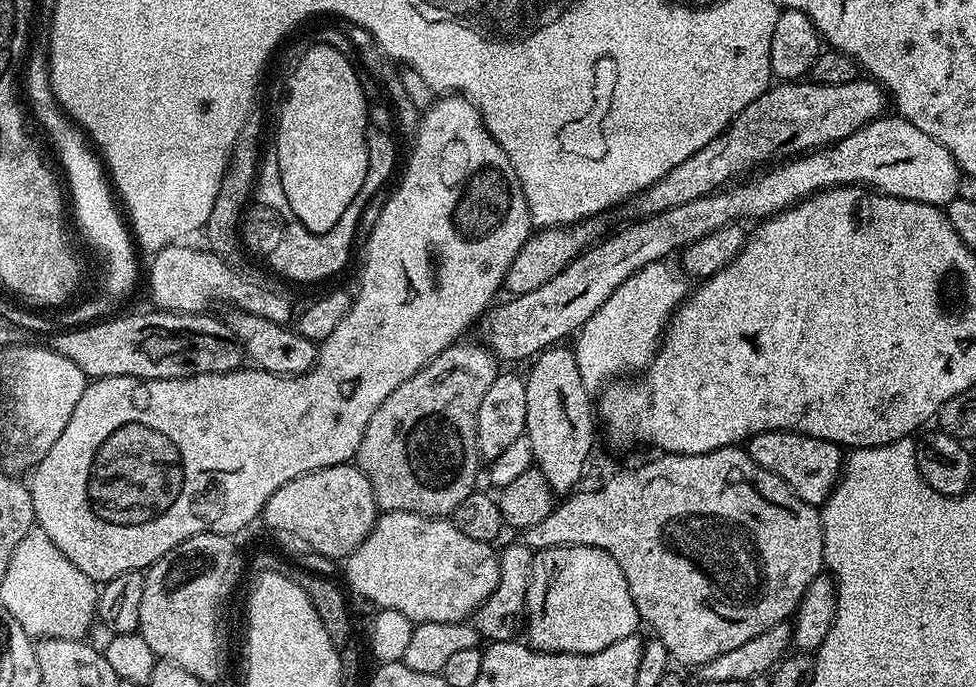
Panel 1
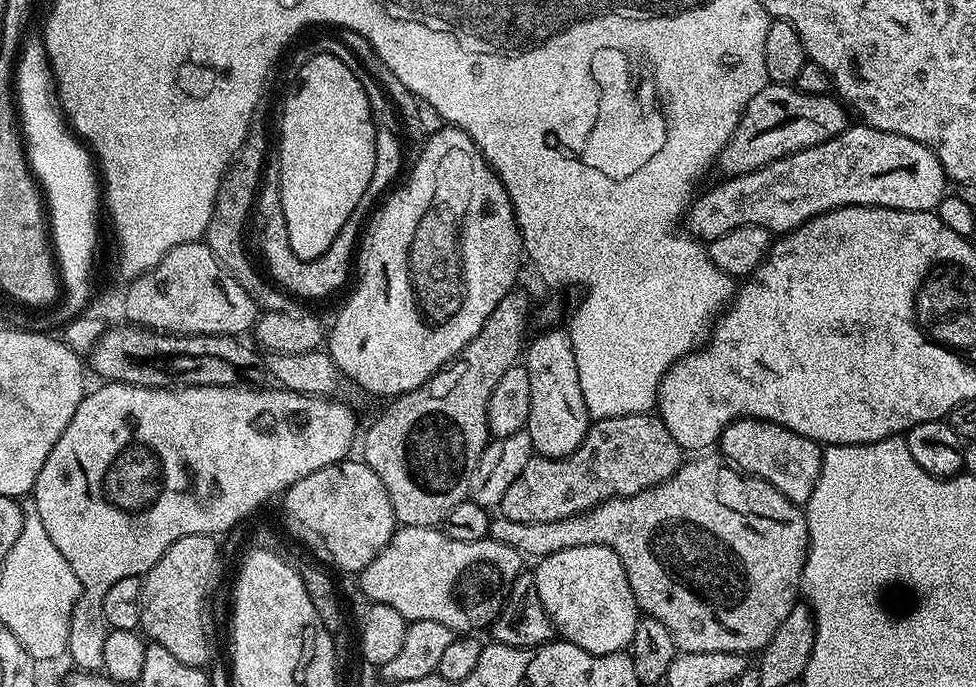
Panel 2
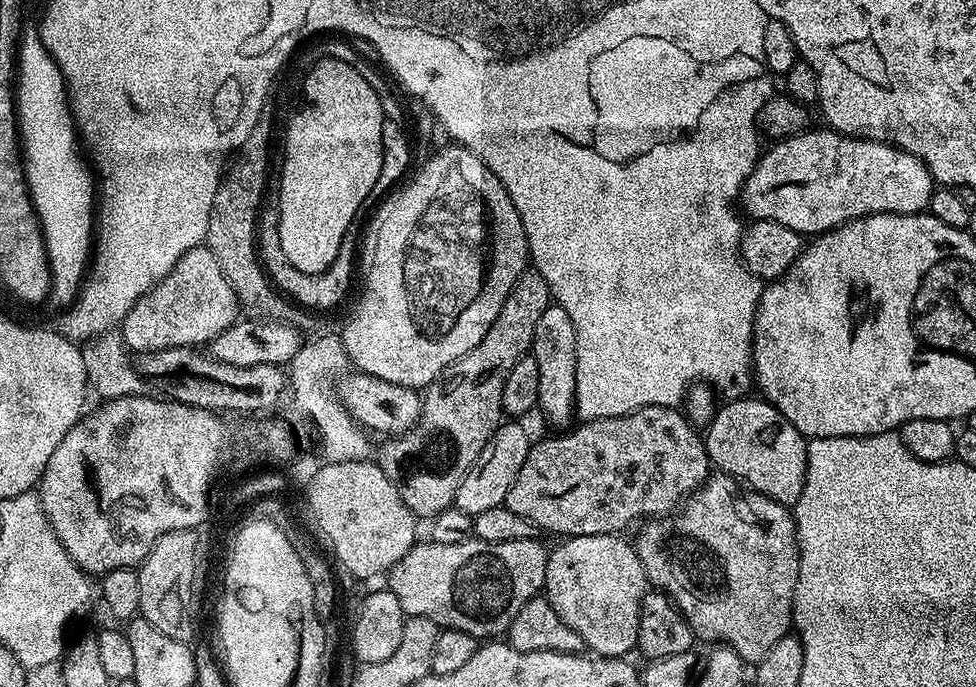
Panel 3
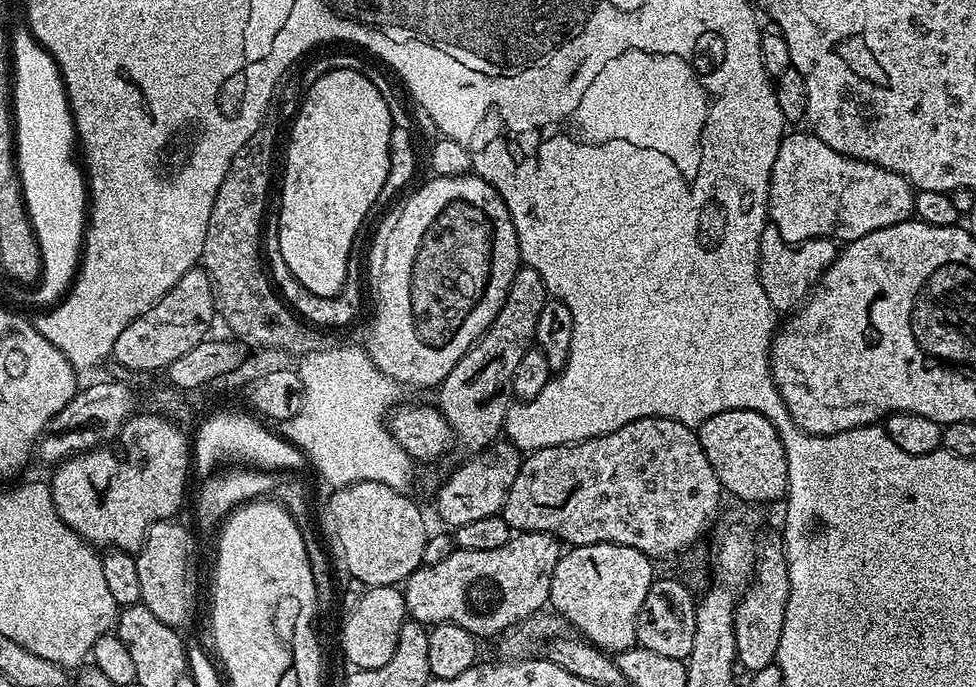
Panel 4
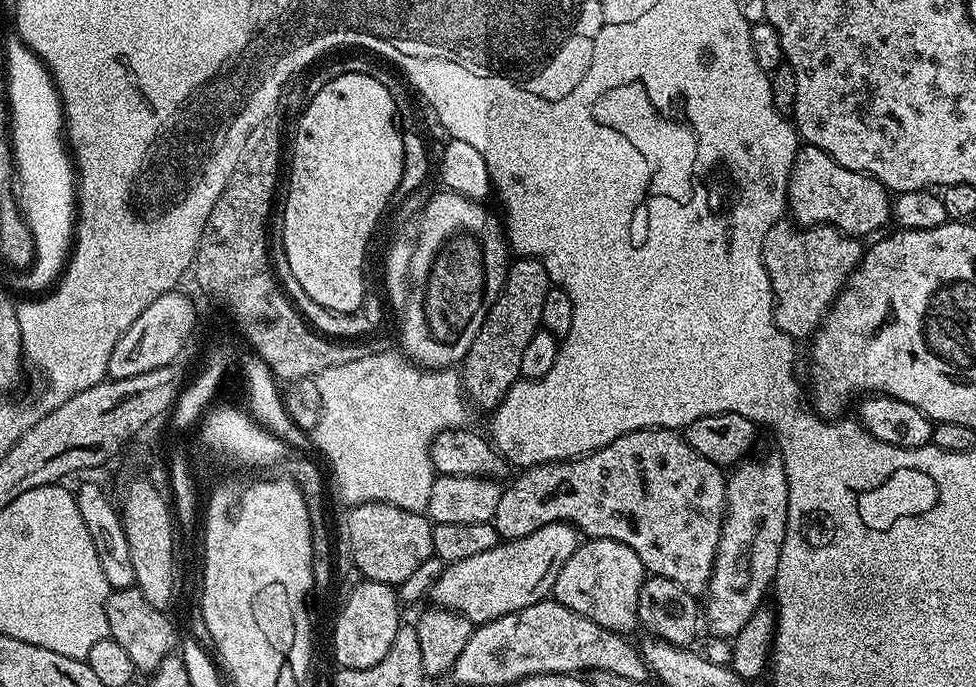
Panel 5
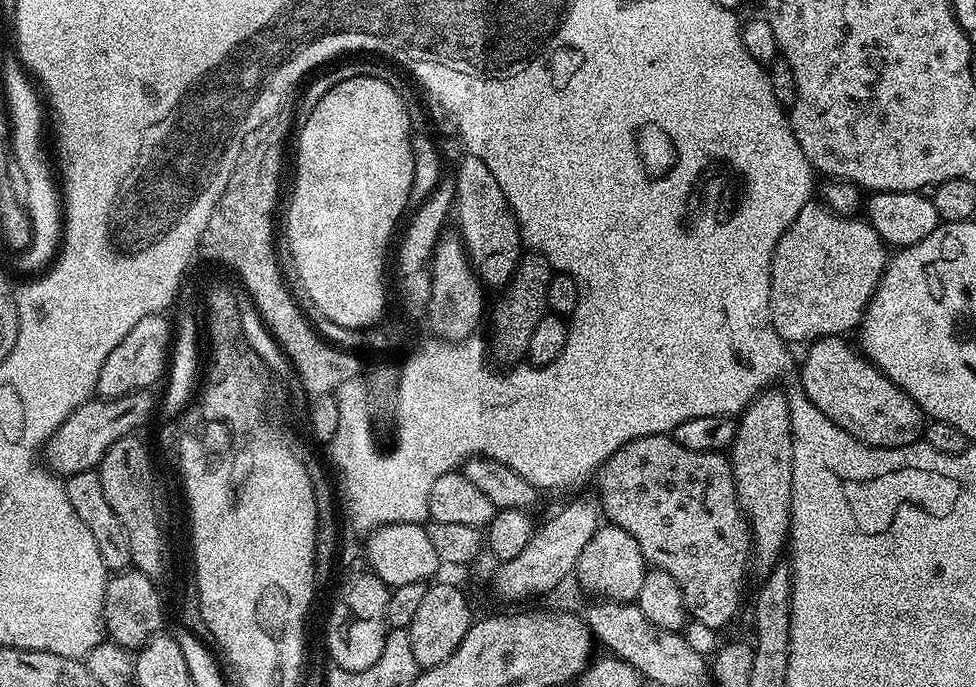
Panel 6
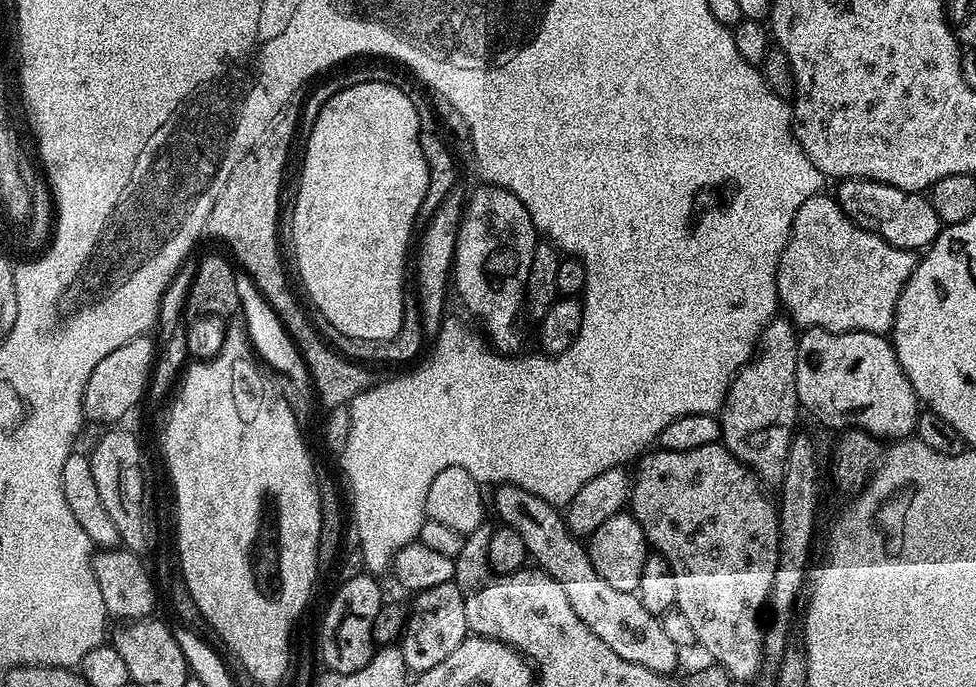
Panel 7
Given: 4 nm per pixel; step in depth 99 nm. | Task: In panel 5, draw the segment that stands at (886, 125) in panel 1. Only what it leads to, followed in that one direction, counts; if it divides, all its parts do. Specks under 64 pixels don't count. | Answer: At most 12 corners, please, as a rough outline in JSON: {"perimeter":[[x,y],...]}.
{"perimeter":[[812,144],[796,151],[787,211],[865,238],[889,223],[874,177]]}

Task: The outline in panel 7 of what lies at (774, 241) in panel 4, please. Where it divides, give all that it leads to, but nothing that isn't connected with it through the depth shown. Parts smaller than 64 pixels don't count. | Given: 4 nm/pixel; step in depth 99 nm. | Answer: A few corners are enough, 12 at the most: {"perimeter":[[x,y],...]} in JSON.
{"perimeter":[[806,198],[776,267],[801,329],[888,334],[915,251]]}

